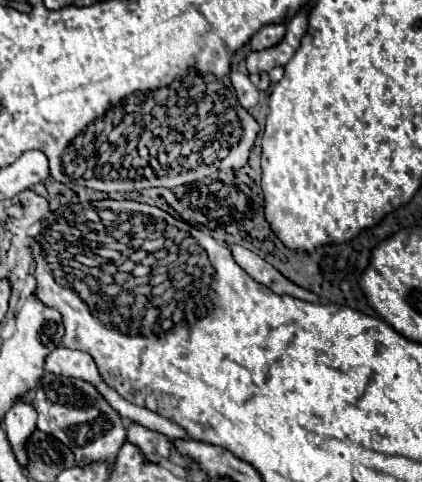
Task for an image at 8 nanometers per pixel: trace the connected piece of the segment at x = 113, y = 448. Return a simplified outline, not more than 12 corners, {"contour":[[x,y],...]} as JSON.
{"contour":[[44,374],[32,396],[38,430],[78,466],[114,464],[122,416],[94,384]]}

